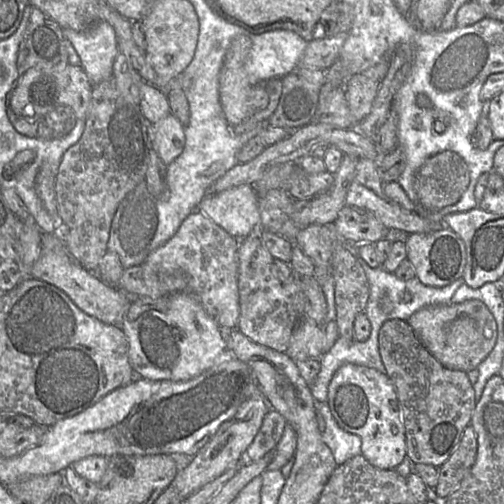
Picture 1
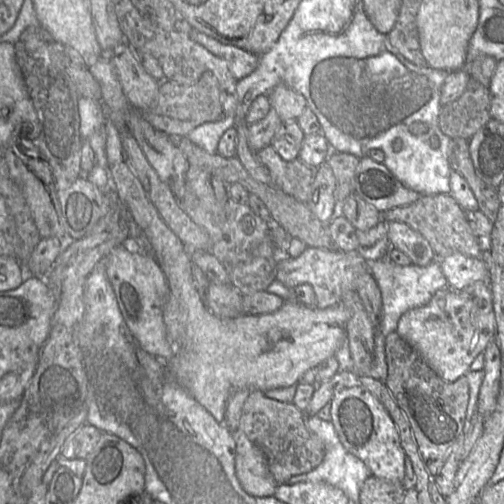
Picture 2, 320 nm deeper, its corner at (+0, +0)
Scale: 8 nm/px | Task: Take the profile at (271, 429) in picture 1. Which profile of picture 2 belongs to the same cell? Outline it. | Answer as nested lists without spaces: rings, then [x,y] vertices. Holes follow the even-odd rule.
[[[242,430],[234,433],[236,443],[235,472],[242,488],[255,497],[273,496],[278,486],[270,472],[266,456]]]

